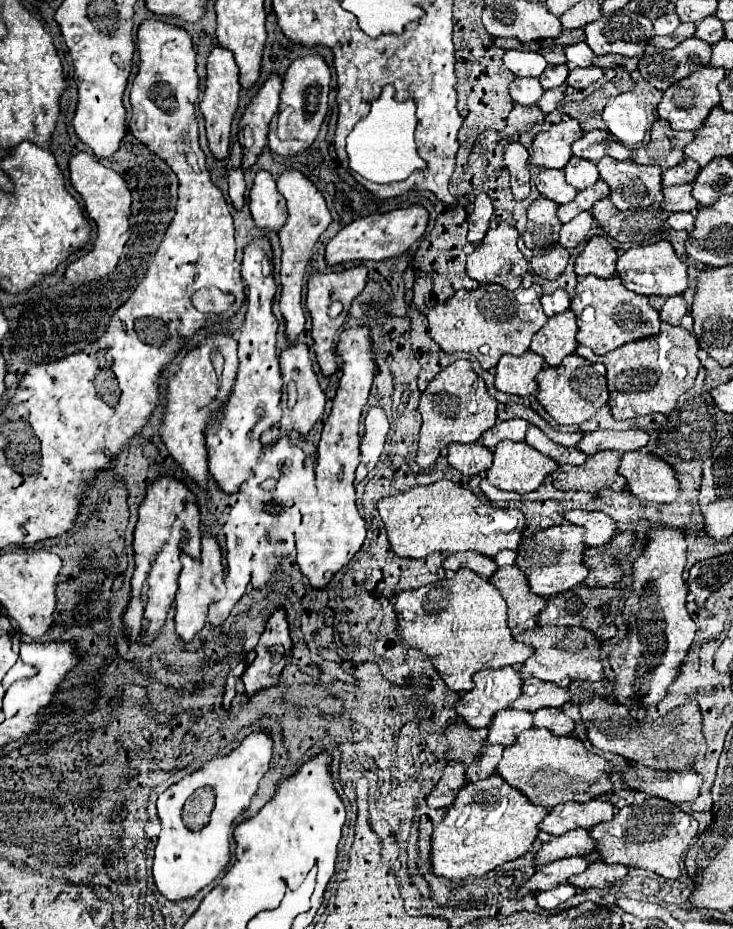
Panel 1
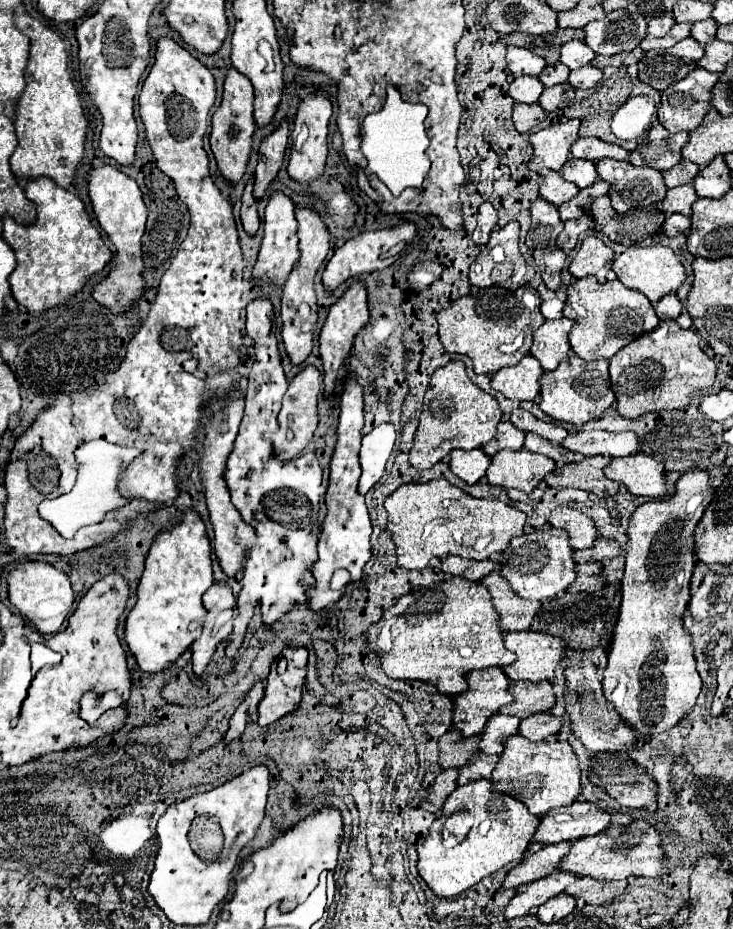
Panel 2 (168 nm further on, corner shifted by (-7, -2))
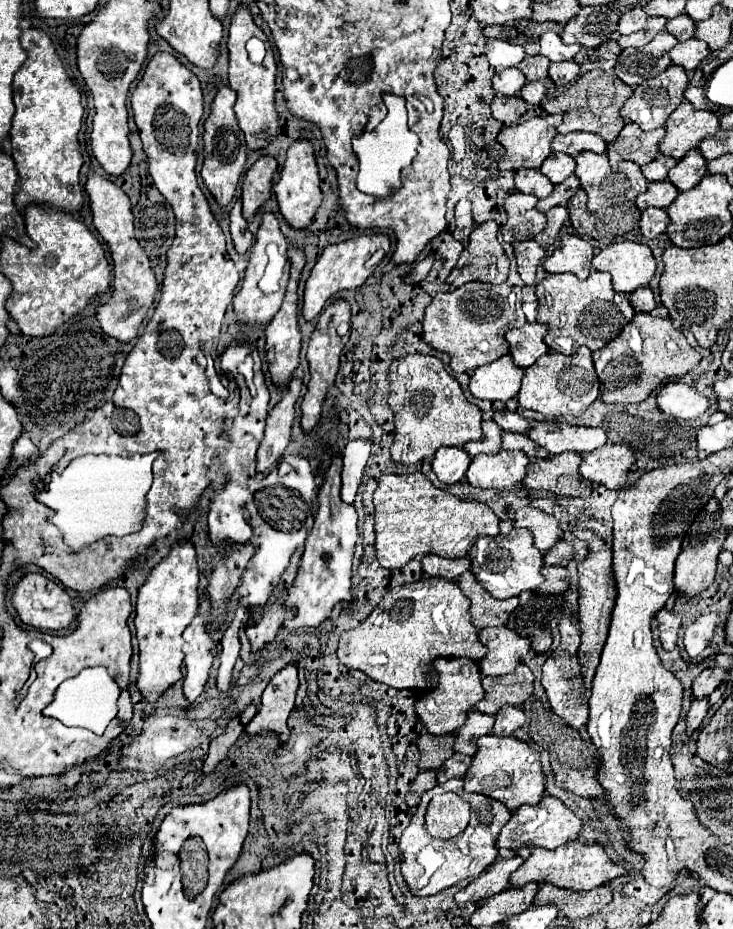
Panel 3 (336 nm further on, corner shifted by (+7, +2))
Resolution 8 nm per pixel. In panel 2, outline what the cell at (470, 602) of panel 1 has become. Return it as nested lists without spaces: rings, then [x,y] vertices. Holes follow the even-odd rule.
[[[458,577],[402,595],[364,635],[368,649],[380,657],[388,677],[428,683],[450,697],[468,689],[466,673],[472,669],[504,667],[516,659],[502,643],[498,613],[492,609],[486,587],[480,581]]]

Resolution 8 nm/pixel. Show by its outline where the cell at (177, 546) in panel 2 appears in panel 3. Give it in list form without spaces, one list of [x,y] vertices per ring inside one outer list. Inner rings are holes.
[[[178,539],[166,557],[152,567],[144,585],[138,589],[136,601],[136,639],[140,647],[138,681],[136,687],[150,701],[158,699],[162,691],[182,679],[182,631],[198,611],[198,567],[196,549],[190,539]]]

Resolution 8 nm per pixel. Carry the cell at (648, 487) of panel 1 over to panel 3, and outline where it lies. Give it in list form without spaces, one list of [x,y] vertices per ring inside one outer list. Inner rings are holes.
[[[606,443],[604,447],[584,453],[580,475],[592,483],[602,483],[608,489],[622,489],[628,483],[628,473],[636,465],[630,447]]]

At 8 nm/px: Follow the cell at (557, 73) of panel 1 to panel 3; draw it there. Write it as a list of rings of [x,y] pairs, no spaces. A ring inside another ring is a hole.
[[[526,55],[524,61],[518,65],[518,69],[526,75],[528,81],[546,79],[548,77],[548,67],[550,67],[550,61],[544,59],[544,55],[536,55],[536,57]]]

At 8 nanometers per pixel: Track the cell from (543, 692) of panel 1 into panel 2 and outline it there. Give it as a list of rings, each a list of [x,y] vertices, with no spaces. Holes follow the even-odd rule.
[[[510,681],[512,703],[504,705],[498,713],[502,715],[514,715],[518,719],[526,719],[534,713],[550,711],[554,707],[554,693],[552,685],[548,681]]]

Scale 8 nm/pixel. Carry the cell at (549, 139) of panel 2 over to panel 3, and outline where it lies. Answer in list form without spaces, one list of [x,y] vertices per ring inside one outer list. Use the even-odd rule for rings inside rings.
[[[540,115],[520,125],[504,127],[498,141],[506,149],[506,157],[500,161],[500,169],[520,169],[520,167],[540,167],[544,159],[552,153],[552,139],[556,127],[562,123],[562,115]]]

